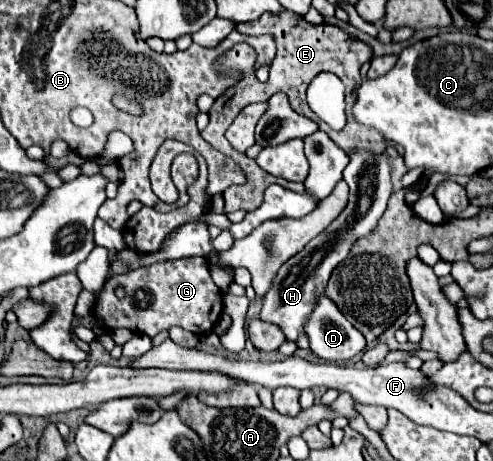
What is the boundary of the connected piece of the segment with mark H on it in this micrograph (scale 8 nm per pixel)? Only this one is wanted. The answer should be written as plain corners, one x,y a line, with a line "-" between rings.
352,149
348,155
350,163
344,169
344,181
350,187
350,201
346,209
338,215
334,223
330,223
326,231
322,231
322,235
314,237
298,255
290,257
290,261
286,261
278,269
268,293
264,295
260,319
264,323
280,327
280,331
288,341
298,339
298,335
302,333
302,321
306,321
306,315
310,315
314,299
318,299
318,295
324,293
326,279
330,279
330,271
342,259
346,259
350,247
358,237
368,235
376,227
378,217
382,215
382,211
386,211
386,203
394,191
390,181
390,163
384,153
376,155
372,151

